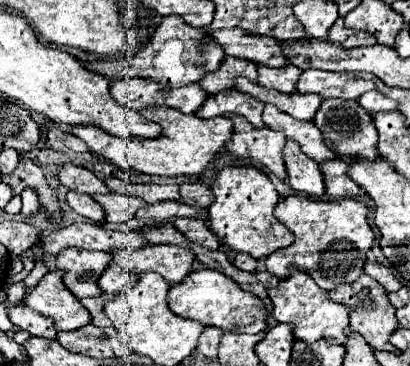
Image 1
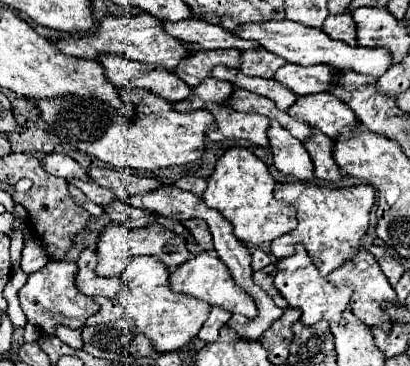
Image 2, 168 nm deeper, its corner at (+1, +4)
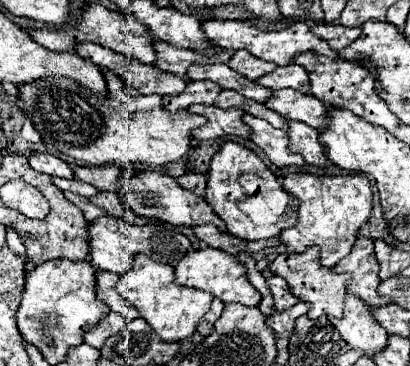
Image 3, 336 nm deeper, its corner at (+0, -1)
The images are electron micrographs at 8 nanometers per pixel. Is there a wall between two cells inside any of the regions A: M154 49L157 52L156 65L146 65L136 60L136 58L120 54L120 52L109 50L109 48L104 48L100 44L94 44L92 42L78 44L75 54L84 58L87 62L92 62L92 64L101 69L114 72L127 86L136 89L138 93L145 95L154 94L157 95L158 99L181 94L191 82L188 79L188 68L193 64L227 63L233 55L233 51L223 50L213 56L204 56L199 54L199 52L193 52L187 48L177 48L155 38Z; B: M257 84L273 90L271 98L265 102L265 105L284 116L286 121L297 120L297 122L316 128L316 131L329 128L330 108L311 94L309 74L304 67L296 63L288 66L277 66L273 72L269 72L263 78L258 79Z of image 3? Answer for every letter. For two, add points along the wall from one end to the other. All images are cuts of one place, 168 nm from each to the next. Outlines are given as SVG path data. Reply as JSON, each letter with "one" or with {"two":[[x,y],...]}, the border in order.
{"A":{"two":[[155,66],[179,76],[187,84]]},"B":{"two":[[273,91],[275,89],[292,88],[310,94]]}}

